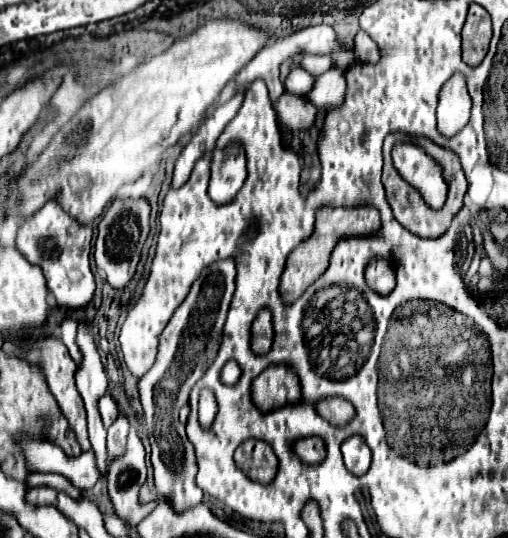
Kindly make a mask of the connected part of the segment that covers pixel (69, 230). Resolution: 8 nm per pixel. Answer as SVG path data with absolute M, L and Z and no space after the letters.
M54 201L46 203L18 229L18 251L30 261L42 267L50 291L54 293L60 307L84 309L94 297L94 275L90 271L90 249L92 249L92 227L80 225Z

